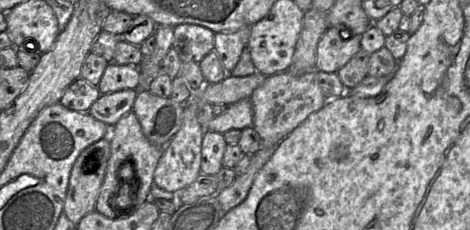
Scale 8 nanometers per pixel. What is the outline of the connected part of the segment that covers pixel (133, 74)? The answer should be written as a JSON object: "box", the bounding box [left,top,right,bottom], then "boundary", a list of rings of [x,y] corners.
{"box":[98,63,141,94],"boundary":[[[109,63],[98,84],[101,94],[122,90],[137,90],[141,84],[141,74],[137,66]]]}

